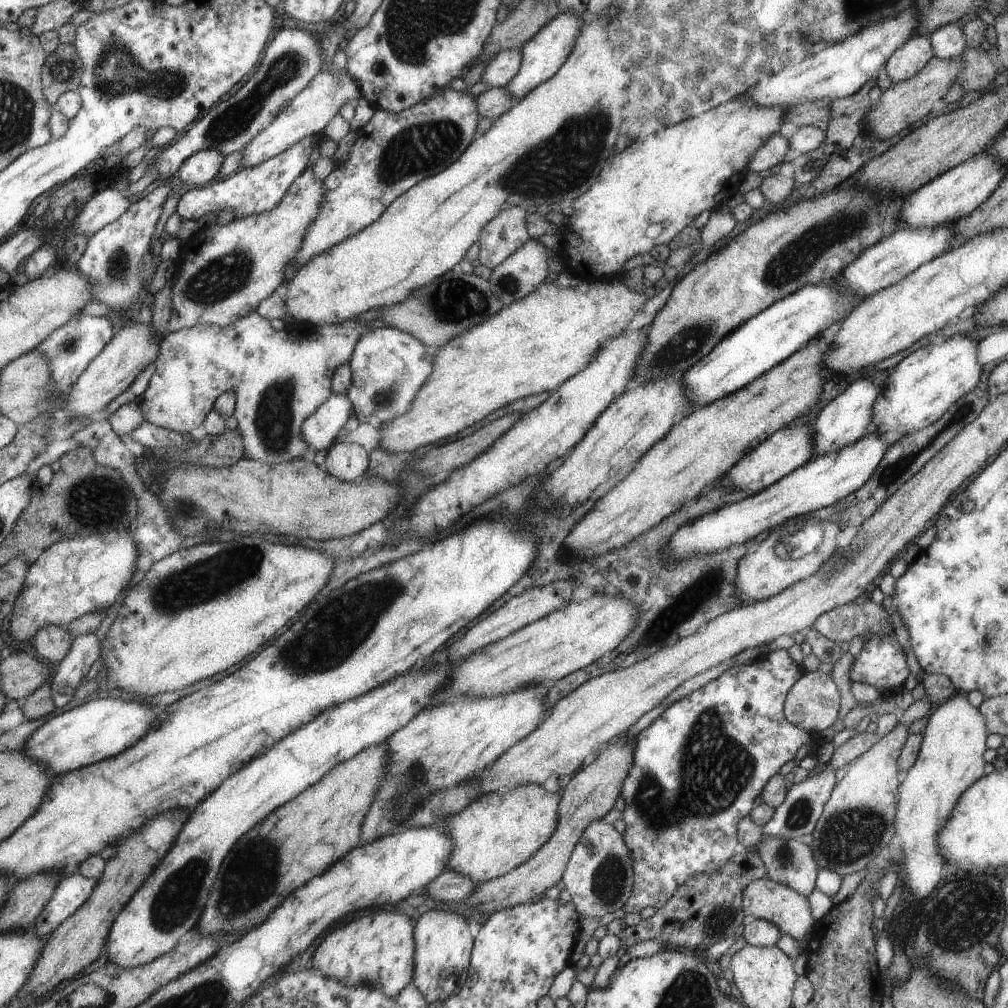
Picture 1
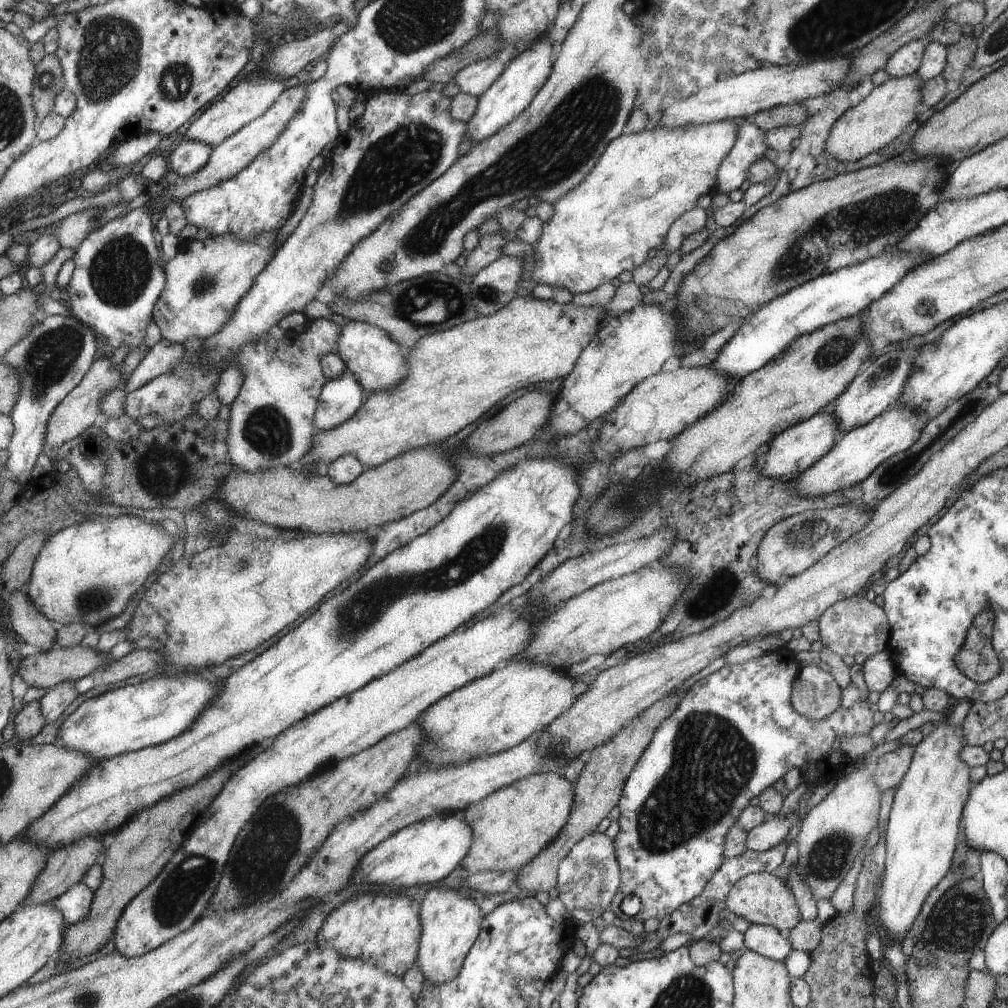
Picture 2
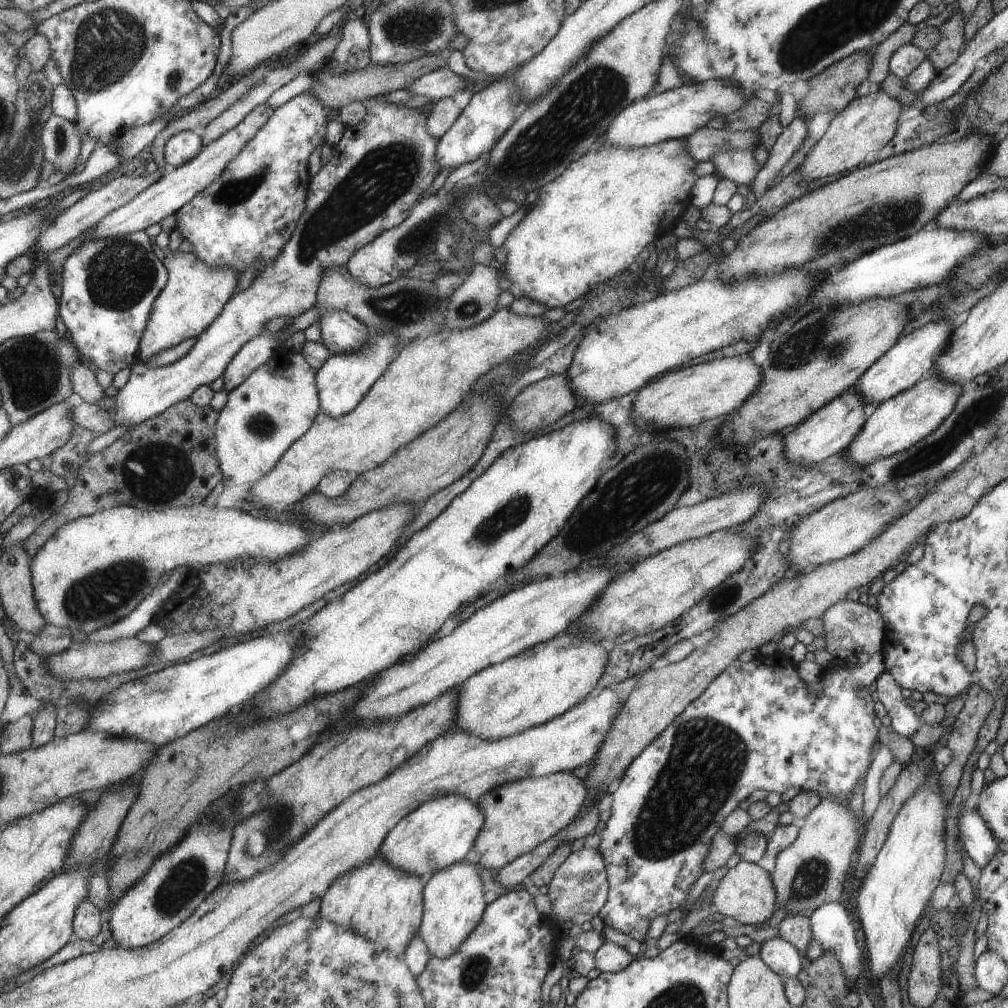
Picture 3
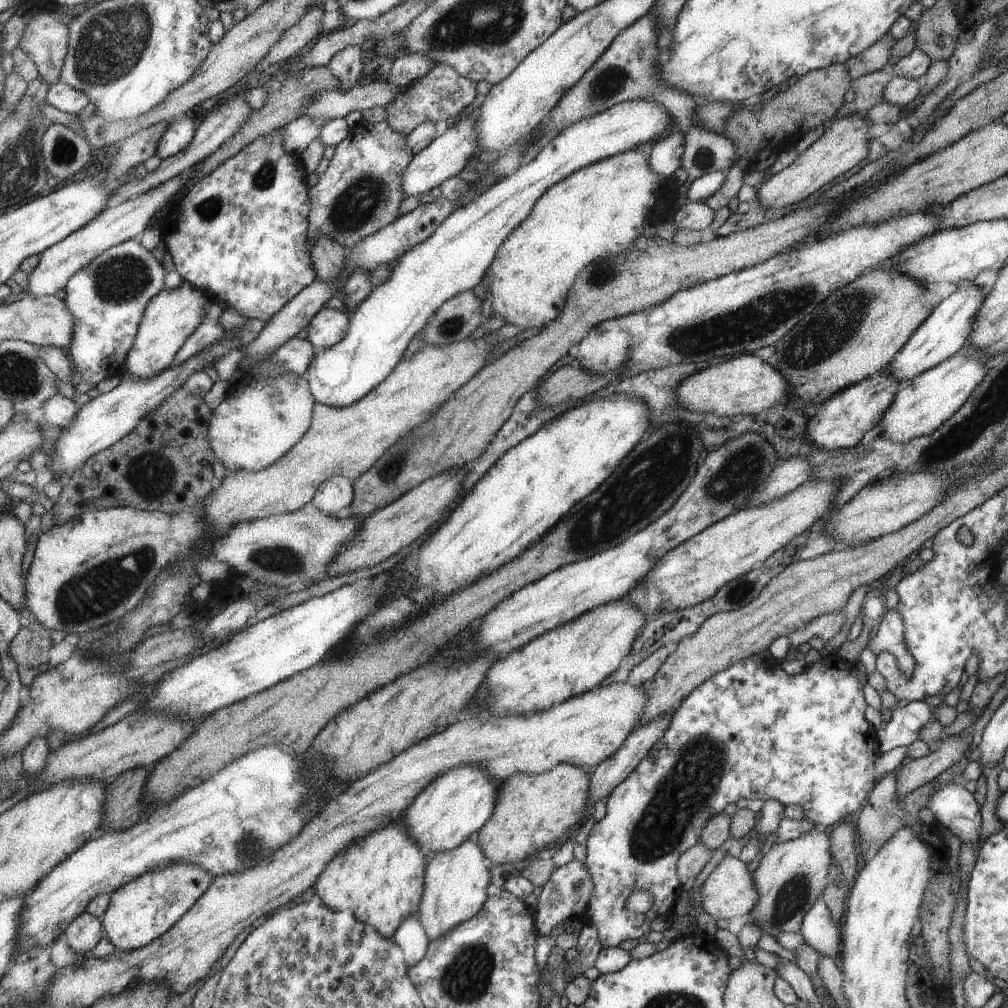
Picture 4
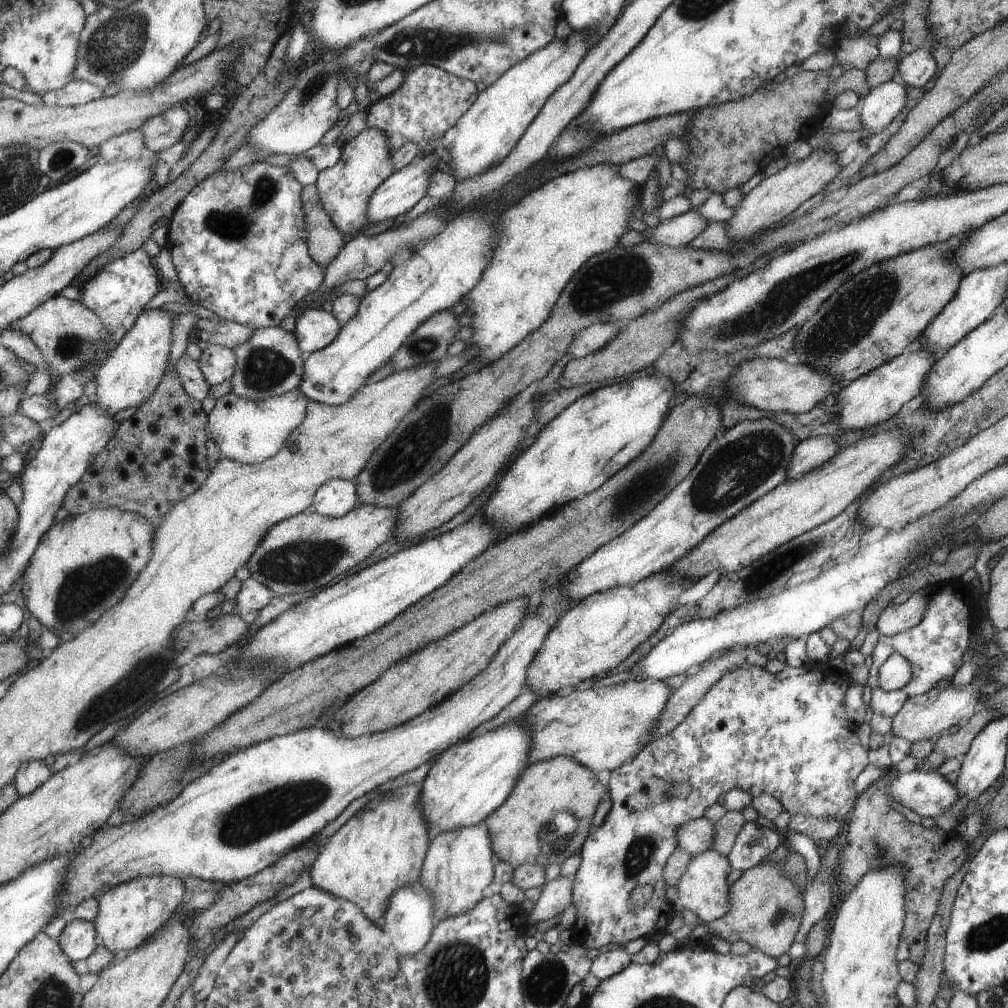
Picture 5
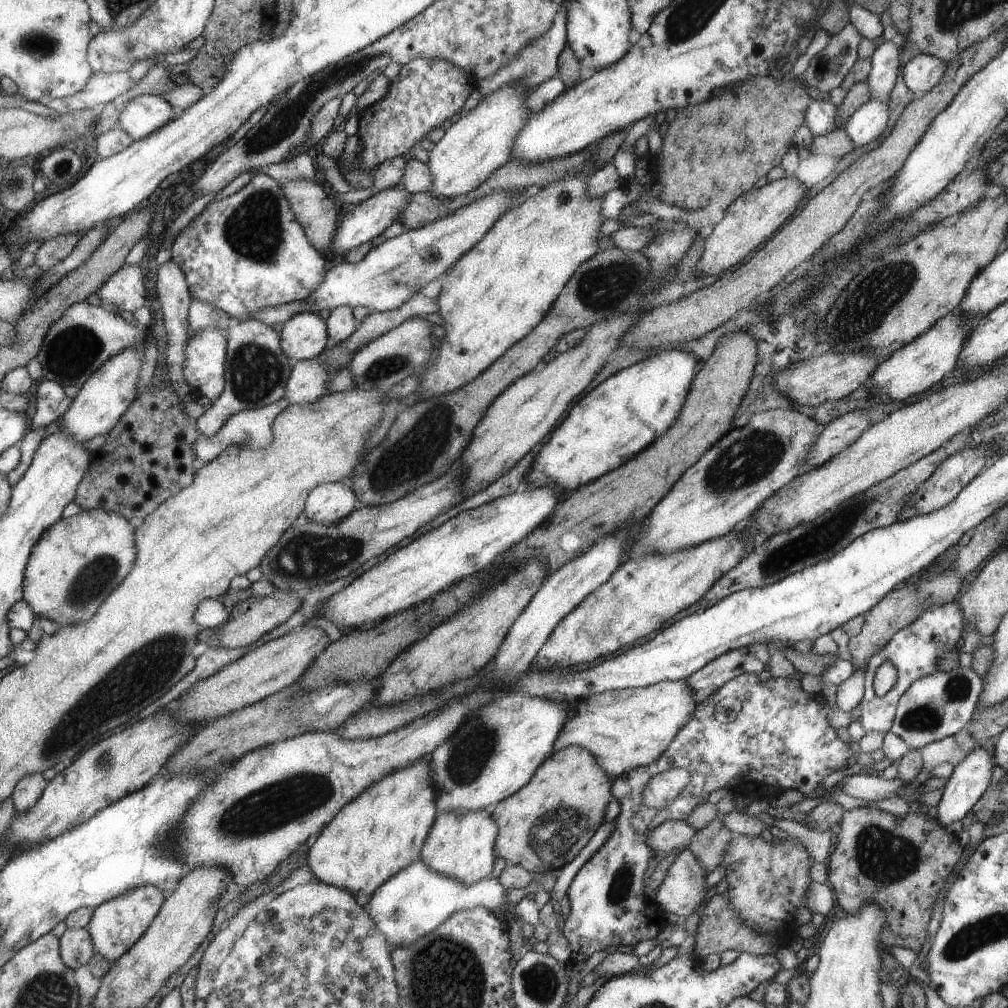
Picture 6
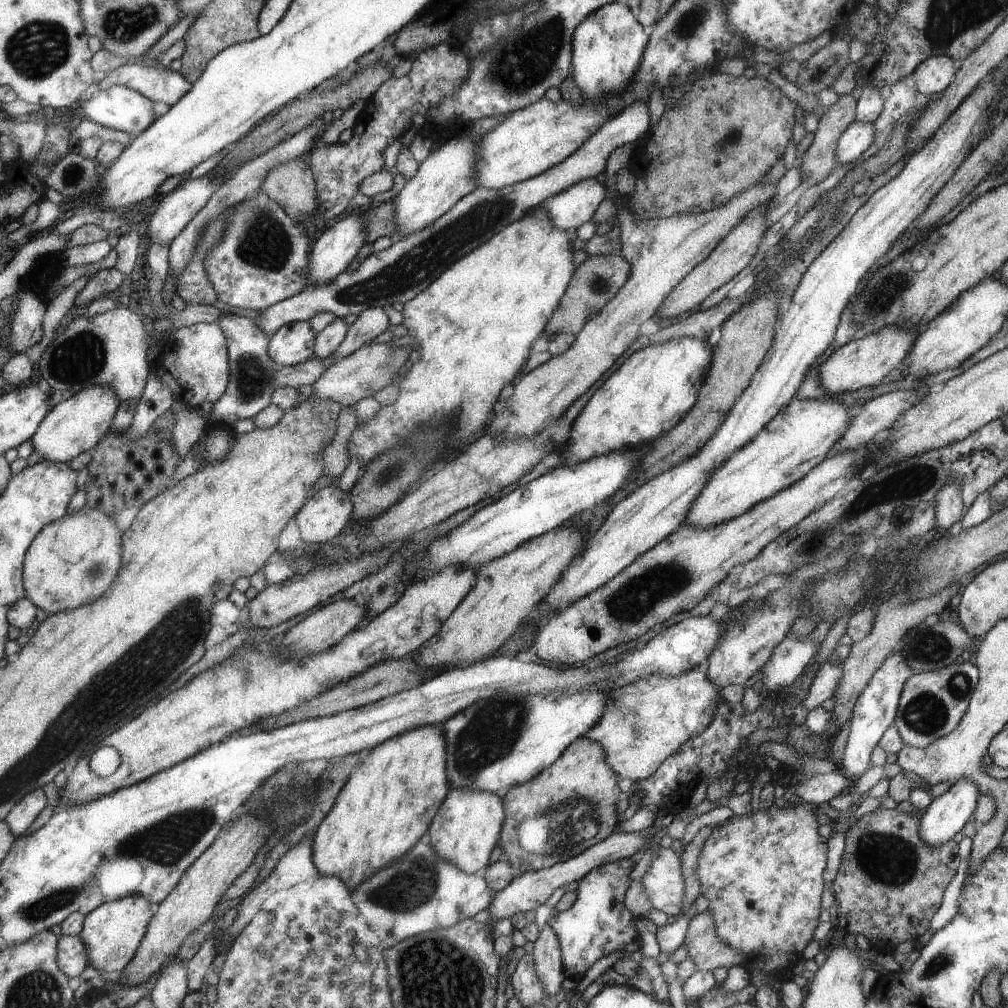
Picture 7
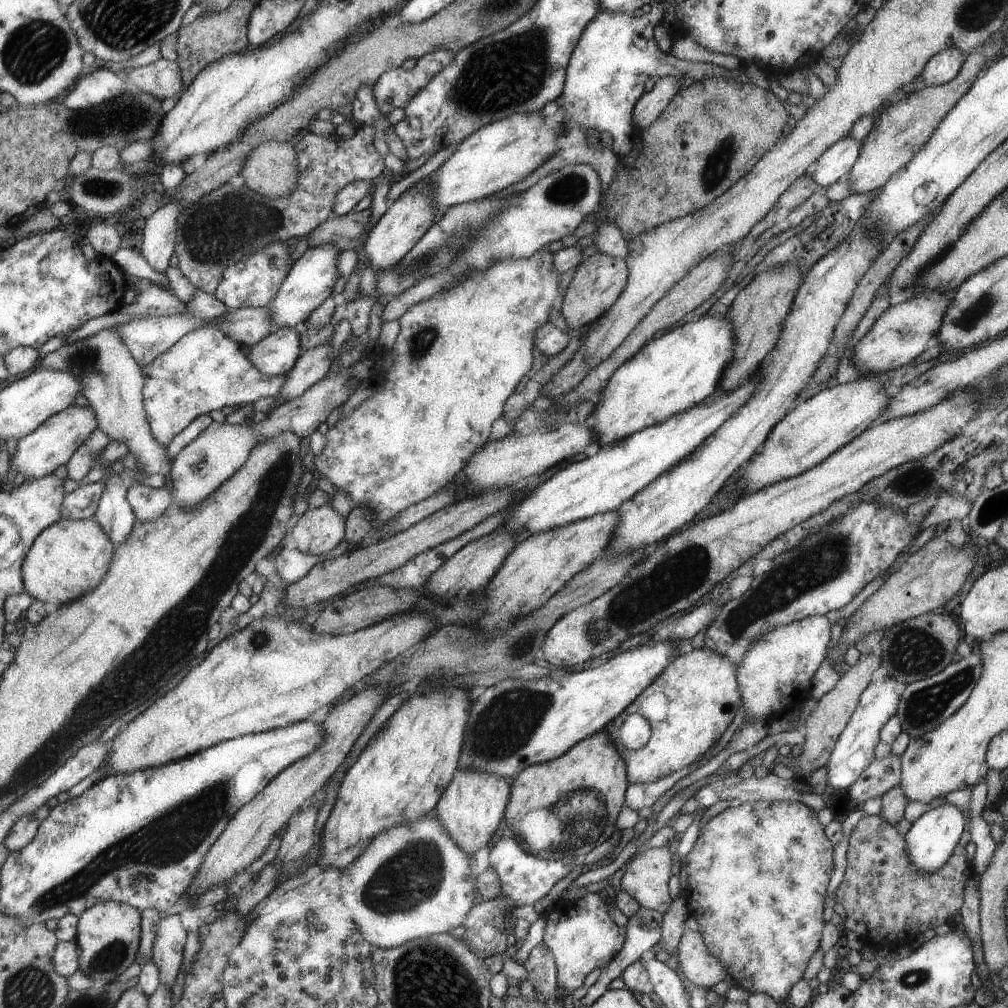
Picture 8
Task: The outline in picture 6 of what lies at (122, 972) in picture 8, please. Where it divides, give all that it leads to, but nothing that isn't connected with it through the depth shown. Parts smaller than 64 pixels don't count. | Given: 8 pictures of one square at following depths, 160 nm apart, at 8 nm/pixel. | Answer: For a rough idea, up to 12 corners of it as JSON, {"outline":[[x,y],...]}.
{"outline":[[143,885],[99,905],[87,926],[96,952],[117,962],[166,898]]}

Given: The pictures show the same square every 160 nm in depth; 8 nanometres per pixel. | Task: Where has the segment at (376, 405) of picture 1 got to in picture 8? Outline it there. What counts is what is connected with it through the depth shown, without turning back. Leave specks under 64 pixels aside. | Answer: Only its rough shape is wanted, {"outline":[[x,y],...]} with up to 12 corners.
{"outline":[[295,327],[246,348],[267,376],[285,376],[301,354]]}

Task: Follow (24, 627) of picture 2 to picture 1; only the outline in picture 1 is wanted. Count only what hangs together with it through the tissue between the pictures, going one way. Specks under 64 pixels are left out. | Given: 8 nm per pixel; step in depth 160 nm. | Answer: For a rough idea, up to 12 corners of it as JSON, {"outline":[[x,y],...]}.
{"outline":[[58,625],[41,626],[30,639],[46,660],[61,663],[74,639]]}

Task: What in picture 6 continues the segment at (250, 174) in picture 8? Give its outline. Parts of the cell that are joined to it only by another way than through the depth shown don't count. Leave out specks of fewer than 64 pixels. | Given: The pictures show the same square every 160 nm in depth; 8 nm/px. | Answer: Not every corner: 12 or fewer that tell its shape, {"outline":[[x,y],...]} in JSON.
{"outline":[[319,183],[282,191],[311,246],[329,253],[340,202]]}

